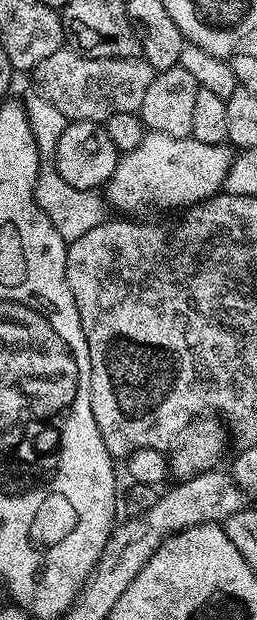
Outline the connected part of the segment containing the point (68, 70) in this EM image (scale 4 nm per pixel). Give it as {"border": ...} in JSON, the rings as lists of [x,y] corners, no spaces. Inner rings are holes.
{"border":[[[71,49],[50,53],[36,66],[35,86],[40,94],[60,110],[69,121],[94,121],[103,124],[116,113],[139,112],[142,96],[153,77],[152,66],[143,59],[95,59]]]}

